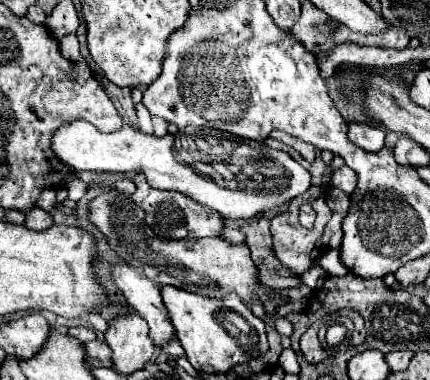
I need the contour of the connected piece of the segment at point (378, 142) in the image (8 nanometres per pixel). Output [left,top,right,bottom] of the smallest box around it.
[347,122,385,152]

